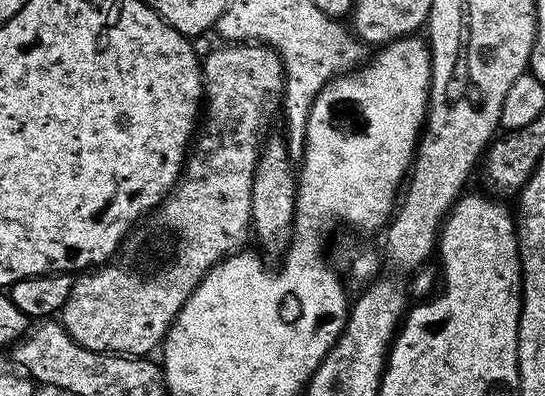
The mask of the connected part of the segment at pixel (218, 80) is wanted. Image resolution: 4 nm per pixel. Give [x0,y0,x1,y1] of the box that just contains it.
[58,44,284,356]

